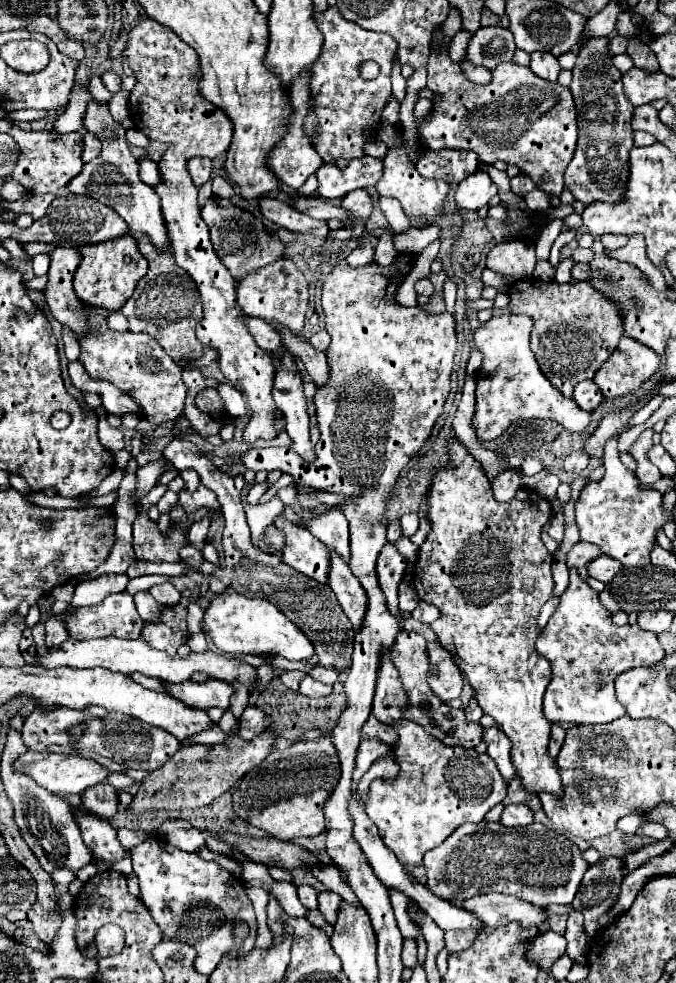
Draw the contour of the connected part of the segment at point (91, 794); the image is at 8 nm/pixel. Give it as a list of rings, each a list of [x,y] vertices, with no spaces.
[[[103,783],[87,789],[87,793],[81,795],[81,805],[87,813],[93,813],[101,819],[111,819],[117,813],[117,791],[113,785]]]

